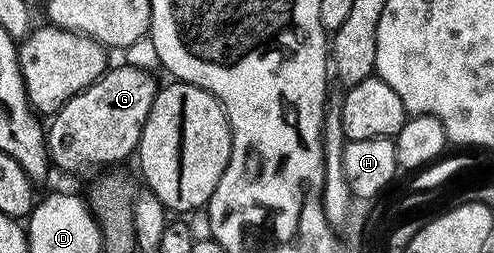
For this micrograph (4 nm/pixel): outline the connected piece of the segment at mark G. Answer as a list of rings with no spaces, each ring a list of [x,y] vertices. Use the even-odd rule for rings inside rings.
[[[129,64],[111,65],[88,88],[81,90],[72,100],[58,109],[49,119],[46,130],[46,148],[55,167],[70,174],[82,174],[85,170],[97,171],[122,164],[126,157],[138,149],[148,112],[160,89],[160,82],[149,69]],[[98,166],[98,167],[97,167]]]

